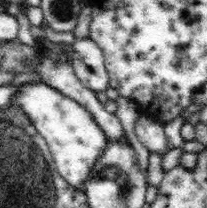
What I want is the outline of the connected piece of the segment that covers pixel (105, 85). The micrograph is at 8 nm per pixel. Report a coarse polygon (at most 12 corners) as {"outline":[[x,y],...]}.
{"outline":[[86,39],[72,44],[75,75],[90,91],[110,88],[104,57]]}

